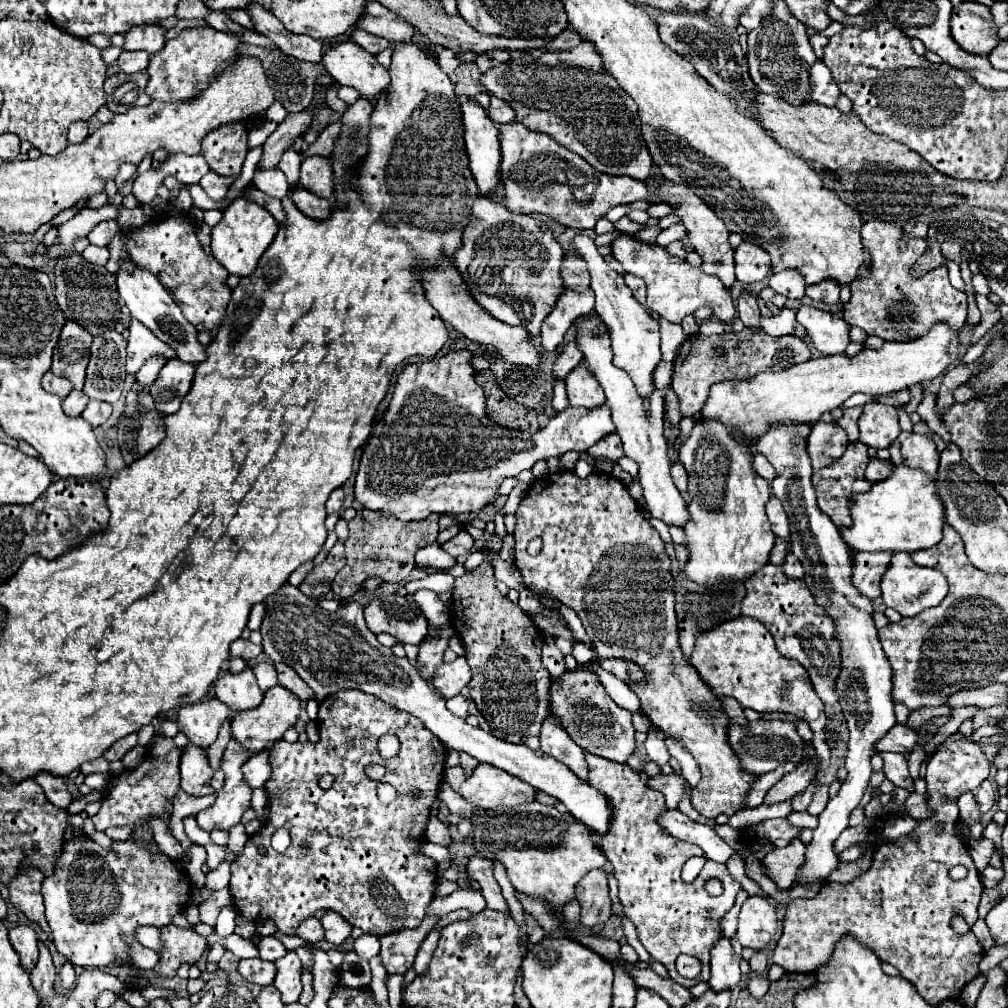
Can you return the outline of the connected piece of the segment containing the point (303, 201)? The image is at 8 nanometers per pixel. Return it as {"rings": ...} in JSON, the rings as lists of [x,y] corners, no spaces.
{"rings":[[[296,186],[290,194],[292,202],[310,218],[328,218],[328,210],[332,210],[332,200],[326,198],[316,198],[310,190],[304,190],[304,186]]]}

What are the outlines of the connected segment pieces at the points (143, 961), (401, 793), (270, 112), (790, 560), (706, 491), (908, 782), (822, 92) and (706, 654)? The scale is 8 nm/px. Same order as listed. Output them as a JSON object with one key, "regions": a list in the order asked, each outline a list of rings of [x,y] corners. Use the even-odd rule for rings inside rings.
{"regions":[[[[124,936],[123,940],[128,945],[130,957],[136,967],[153,969],[156,966],[159,961],[159,955],[156,951],[142,946],[129,936]]],[[[340,690],[324,698],[320,702],[316,724],[320,732],[316,744],[280,740],[268,748],[272,778],[266,782],[264,790],[268,794],[270,816],[262,822],[260,830],[248,838],[242,852],[230,864],[230,894],[234,898],[234,908],[248,922],[272,920],[280,932],[290,936],[296,934],[296,926],[302,920],[312,918],[320,908],[342,914],[352,926],[358,926],[368,934],[380,936],[402,928],[416,928],[424,918],[424,910],[430,904],[436,886],[436,860],[422,854],[420,846],[424,842],[430,808],[438,798],[438,788],[444,778],[448,750],[440,740],[436,740],[436,734],[420,722],[420,718],[396,710],[362,690]],[[382,734],[398,736],[400,752],[396,758],[382,760],[378,754],[376,742]],[[370,764],[384,764],[388,770],[382,782],[388,782],[398,790],[394,802],[380,804],[376,796],[378,780],[370,780],[366,774]],[[326,774],[334,776],[334,784],[324,790],[320,788],[320,778]],[[410,790],[420,790],[424,798],[412,802],[408,796]],[[278,828],[286,828],[292,838],[290,846],[282,854],[270,846],[270,838]]],[[[274,100],[272,106],[266,110],[266,118],[268,118],[268,120],[274,120],[274,122],[282,122],[282,120],[286,118],[286,114],[288,114],[286,108],[284,108],[278,100]]],[[[788,552],[782,570],[784,570],[784,574],[788,574],[788,578],[796,578],[796,580],[804,578],[804,566],[802,566],[802,562],[792,552]]],[[[720,422],[696,424],[690,438],[680,448],[680,462],[688,472],[688,494],[692,496],[688,504],[688,514],[692,522],[684,526],[684,546],[688,550],[688,562],[680,570],[680,576],[706,586],[714,582],[746,582],[748,578],[752,578],[752,574],[768,564],[776,538],[764,512],[764,506],[770,500],[770,484],[754,472],[748,446],[732,438]]],[[[878,752],[884,760],[884,774],[890,782],[894,782],[896,786],[904,786],[910,792],[914,790],[913,780],[908,774],[908,764],[902,758],[900,752]]],[[[816,62],[810,70],[810,84],[812,84],[812,100],[824,106],[836,106],[836,100],[840,98],[840,90],[836,82],[832,80],[830,70]]],[[[738,616],[734,620],[704,632],[694,646],[690,664],[698,670],[700,678],[714,690],[716,696],[732,696],[742,708],[752,708],[756,712],[790,712],[796,718],[804,718],[814,734],[812,745],[818,757],[819,771],[824,771],[831,763],[831,754],[825,741],[826,714],[824,704],[816,696],[808,672],[794,662],[784,658],[774,644],[772,634],[762,626],[762,622],[748,616]]]]}

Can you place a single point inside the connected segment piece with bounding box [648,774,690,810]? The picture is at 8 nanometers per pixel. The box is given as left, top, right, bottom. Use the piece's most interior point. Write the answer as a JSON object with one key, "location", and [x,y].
{"location":[674,788]}

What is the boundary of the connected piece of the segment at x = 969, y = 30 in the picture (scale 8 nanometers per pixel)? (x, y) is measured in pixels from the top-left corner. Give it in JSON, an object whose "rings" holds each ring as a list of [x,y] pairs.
{"rings":[[[960,2],[952,10],[952,38],[966,52],[986,56],[992,48],[998,46],[998,26],[994,24],[992,12],[984,4]]]}

